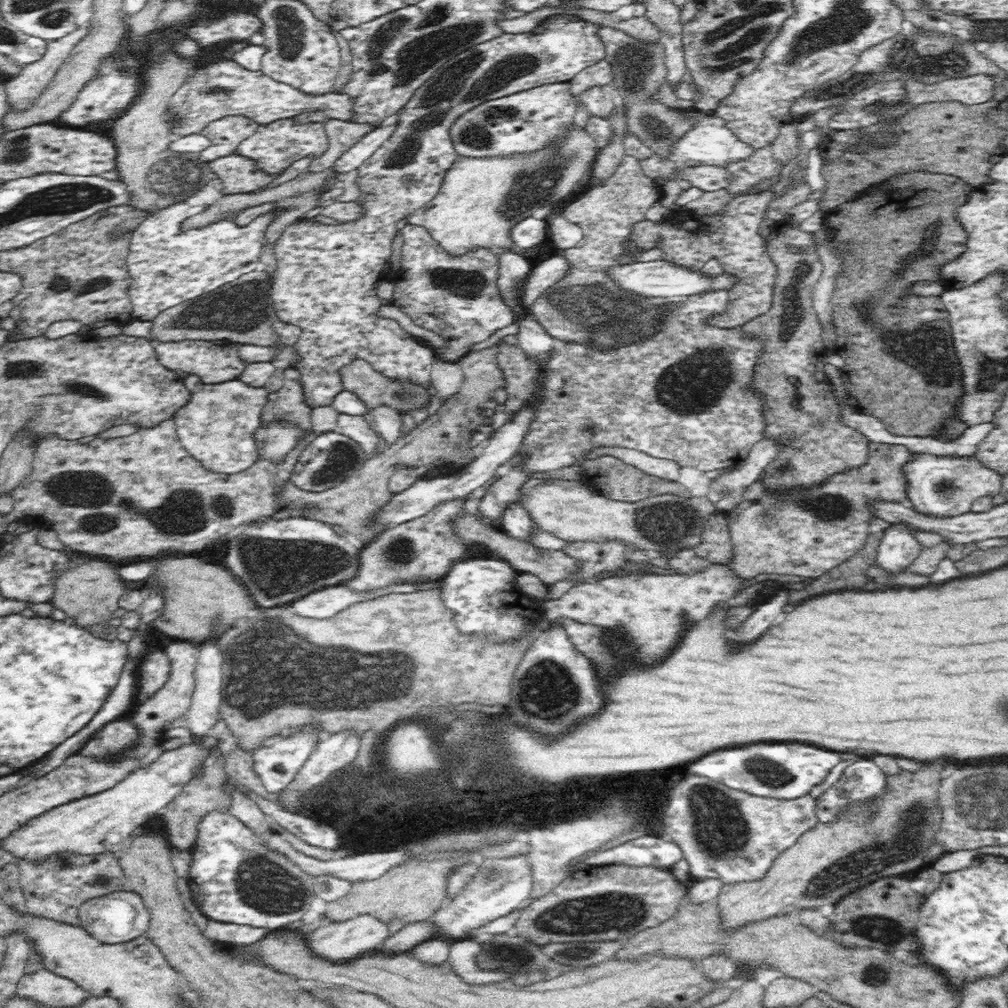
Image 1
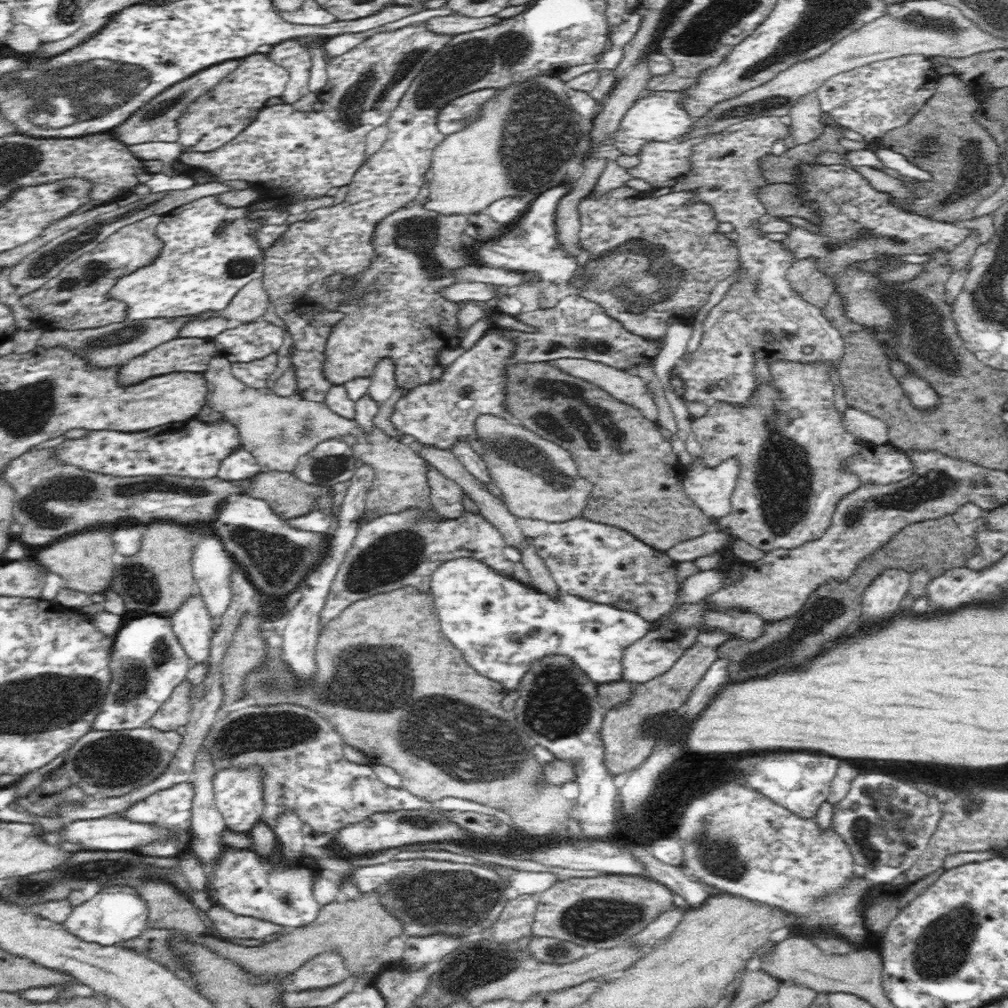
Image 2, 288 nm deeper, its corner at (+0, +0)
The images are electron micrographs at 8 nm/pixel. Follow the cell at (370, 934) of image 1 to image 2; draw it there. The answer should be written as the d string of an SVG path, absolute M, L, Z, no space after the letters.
M318 954L312 960L308 960L304 966L292 974L292 986L290 990L306 992L316 988L328 988L344 982L348 976L352 976L340 954Z

